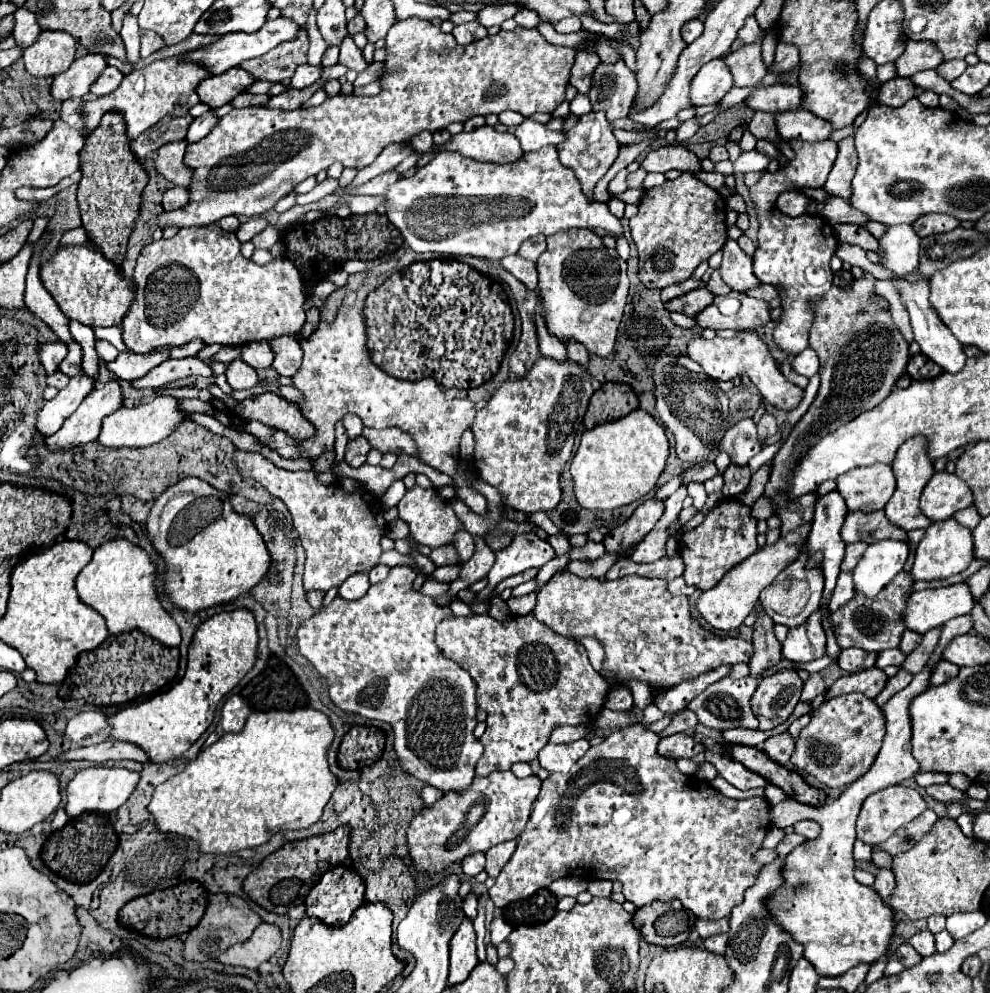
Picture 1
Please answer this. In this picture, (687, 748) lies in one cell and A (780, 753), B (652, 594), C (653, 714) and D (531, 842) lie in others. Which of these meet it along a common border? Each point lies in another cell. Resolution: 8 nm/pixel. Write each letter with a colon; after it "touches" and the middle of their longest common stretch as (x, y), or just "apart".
A: apart
B: apart
C: apart
D: touches (662, 754)

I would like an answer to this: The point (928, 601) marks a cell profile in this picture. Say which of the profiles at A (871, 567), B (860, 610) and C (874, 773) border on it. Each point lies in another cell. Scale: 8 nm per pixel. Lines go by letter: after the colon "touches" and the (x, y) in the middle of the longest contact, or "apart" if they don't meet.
A: apart
B: touches (904, 611)
C: touches (955, 618)

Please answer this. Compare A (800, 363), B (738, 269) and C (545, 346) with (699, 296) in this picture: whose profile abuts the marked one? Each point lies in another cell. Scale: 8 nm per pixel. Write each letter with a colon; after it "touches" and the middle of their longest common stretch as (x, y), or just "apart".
A: apart
B: apart
C: apart

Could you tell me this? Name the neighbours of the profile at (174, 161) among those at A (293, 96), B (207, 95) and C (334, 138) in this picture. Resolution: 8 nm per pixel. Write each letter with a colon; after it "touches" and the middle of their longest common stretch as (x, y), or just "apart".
A: apart
B: apart
C: touches (188, 166)

